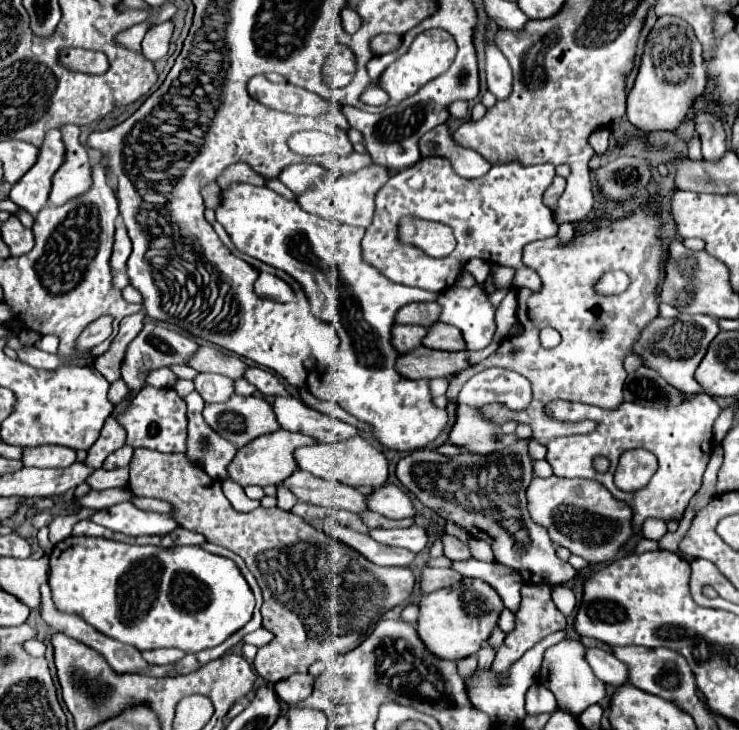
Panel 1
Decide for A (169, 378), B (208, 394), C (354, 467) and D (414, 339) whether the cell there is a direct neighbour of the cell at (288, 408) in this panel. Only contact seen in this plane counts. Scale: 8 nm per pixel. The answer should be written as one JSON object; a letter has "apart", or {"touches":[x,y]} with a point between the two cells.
{"A":"apart","B":"apart","C":{"touches":[338,441]},"D":"apart"}

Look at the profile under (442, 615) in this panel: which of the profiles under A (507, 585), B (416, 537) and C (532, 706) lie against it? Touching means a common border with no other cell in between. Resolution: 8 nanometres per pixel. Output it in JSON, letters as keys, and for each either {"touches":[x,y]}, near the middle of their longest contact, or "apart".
{"A":{"touches":[490,586]},"B":"apart","C":"apart"}

